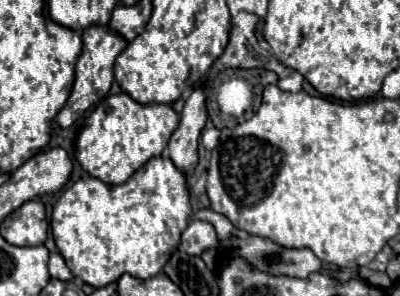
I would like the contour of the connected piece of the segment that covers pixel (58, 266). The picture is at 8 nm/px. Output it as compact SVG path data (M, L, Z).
M53 252L53 254L49 256L49 272L51 272L53 278L59 278L59 280L73 280L69 268L65 266L65 260L63 260L57 252Z

